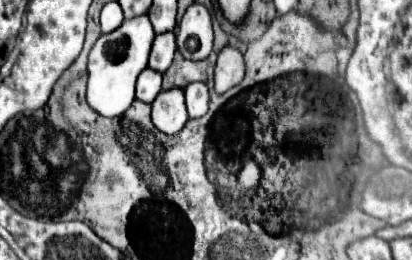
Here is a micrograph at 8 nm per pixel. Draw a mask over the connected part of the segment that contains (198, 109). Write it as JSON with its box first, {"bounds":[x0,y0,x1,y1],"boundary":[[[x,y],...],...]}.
{"bounds":[184,82,210,118],"boundary":[[[192,82],[184,88],[186,94],[186,110],[190,118],[200,118],[208,112],[208,100],[210,92],[204,82]]]}

